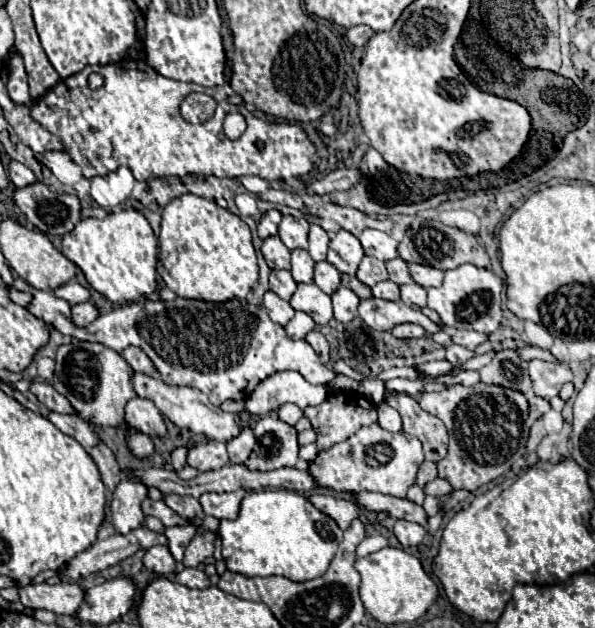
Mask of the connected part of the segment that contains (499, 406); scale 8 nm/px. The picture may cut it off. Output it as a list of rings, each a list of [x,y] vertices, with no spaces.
[[[481,382],[471,388],[457,384],[441,392],[423,392],[419,404],[447,426],[449,450],[447,456],[437,462],[437,468],[439,478],[447,480],[455,490],[475,492],[479,486],[509,472],[515,458],[525,454],[529,436],[525,420],[529,404],[517,390],[485,386]]]

